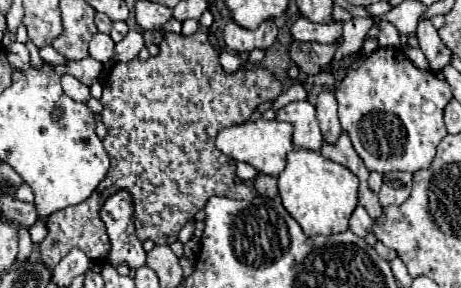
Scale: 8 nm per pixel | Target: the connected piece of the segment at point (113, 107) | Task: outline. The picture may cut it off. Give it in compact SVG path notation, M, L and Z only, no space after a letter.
M167 32L161 42L161 52L147 62L133 58L131 62L119 62L113 66L105 86L103 86L103 124L107 126L107 136L103 146L111 158L111 168L107 178L99 184L99 190L91 194L85 202L77 206L67 206L65 210L57 210L55 214L47 216L49 234L41 242L41 258L47 266L55 268L59 260L71 250L81 248L91 260L99 262L105 260L105 252L109 250L109 240L105 240L105 224L101 220L101 208L105 200L119 190L127 190L133 198L135 206L135 228L139 240L153 240L155 244L173 244L177 242L179 230L185 226L187 220L195 216L207 202L207 198L227 196L237 200L251 200L255 194L245 184L235 184L235 160L221 154L215 148L215 136L219 128L227 128L233 124L243 124L251 118L255 108L267 100L277 98L283 88L281 82L261 66L253 68L239 68L233 74L227 74L215 54L215 48L205 38L203 32L195 32L193 36L181 36Z

